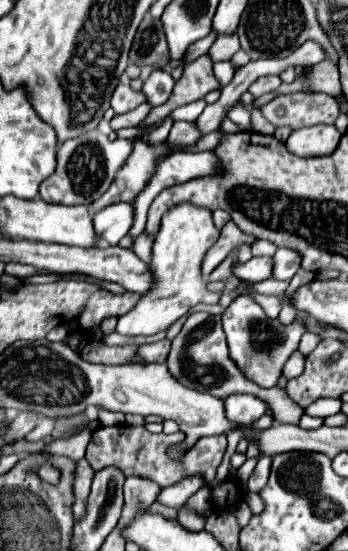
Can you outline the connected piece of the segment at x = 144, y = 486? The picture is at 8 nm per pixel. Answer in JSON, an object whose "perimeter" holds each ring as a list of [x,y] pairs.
{"perimeter":[[[128,476],[126,484],[124,484],[124,510],[122,510],[120,520],[132,520],[132,516],[136,516],[136,508],[140,508],[140,504],[144,504],[144,506],[154,504],[160,490],[162,488],[148,478]]]}

